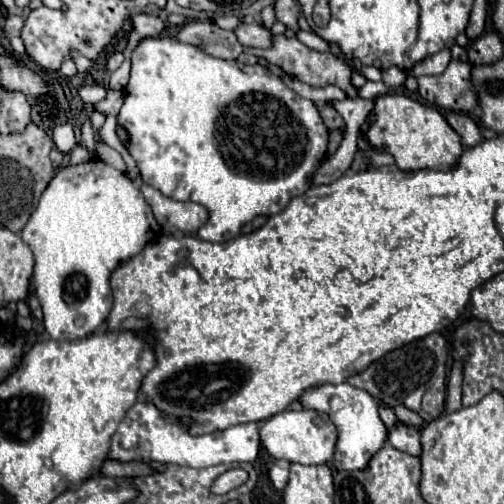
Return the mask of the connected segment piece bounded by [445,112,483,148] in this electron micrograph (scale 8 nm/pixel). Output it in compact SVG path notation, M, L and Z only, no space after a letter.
M445 112L445 118L447 118L449 126L461 136L463 146L471 148L471 146L475 146L475 144L479 144L483 140L481 138L481 132L479 132L479 126L467 114L461 114L461 112Z

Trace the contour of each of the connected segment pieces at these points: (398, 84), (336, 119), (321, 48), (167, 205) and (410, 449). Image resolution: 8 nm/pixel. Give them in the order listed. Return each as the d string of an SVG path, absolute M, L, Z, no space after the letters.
M387 68L387 70L383 72L383 78L381 78L381 82L383 82L385 86L393 88L393 90L403 88L405 80L407 80L407 72L405 72L405 70L399 70L399 68Z
M325 104L319 112L321 112L323 124L327 126L329 132L335 132L335 130L343 130L345 132L345 122L343 122L343 118L339 116L339 112L331 104Z
M299 30L299 32L297 32L297 38L299 38L305 46L309 46L311 50L317 50L317 52L325 52L325 50L327 50L327 42L325 42L323 38L319 38L317 34Z
M141 184L141 192L147 204L151 206L155 220L169 234L173 232L193 234L209 220L209 212L201 204L171 200L147 184Z
M397 424L391 432L389 432L389 444L395 446L401 452L419 456L421 454L421 442L419 442L419 428L415 426L407 426L407 424Z

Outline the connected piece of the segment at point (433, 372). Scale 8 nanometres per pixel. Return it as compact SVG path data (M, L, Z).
M435 332L385 354L381 360L373 362L365 372L347 378L347 382L353 384L355 388L369 392L375 400L379 400L379 404L387 408L395 408L397 404L403 404L409 410L417 412L425 422L431 422L437 416L441 416L445 410L447 358L449 358L447 338Z

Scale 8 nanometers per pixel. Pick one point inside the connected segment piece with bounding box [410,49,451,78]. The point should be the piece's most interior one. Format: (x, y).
(433, 65)

